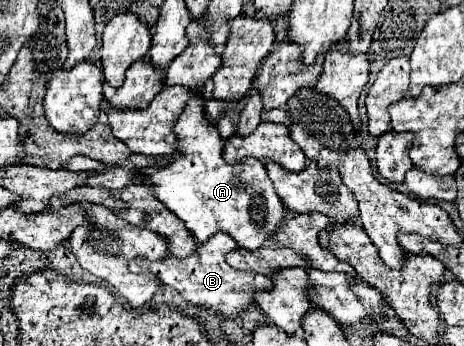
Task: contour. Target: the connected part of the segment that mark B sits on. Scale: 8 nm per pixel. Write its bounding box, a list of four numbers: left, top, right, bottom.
[148,231,254,317]

